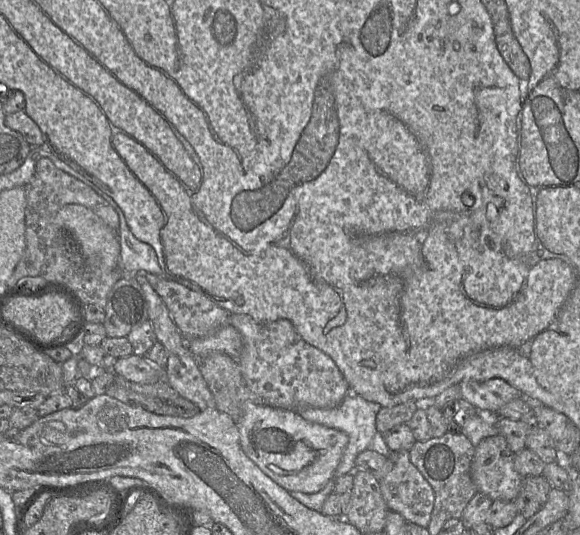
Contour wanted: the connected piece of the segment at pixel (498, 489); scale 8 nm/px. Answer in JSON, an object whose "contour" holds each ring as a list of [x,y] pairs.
{"contour":[[[500,435],[486,437],[475,447],[471,477],[477,491],[493,501],[514,501],[522,483],[514,467],[514,453]]]}

